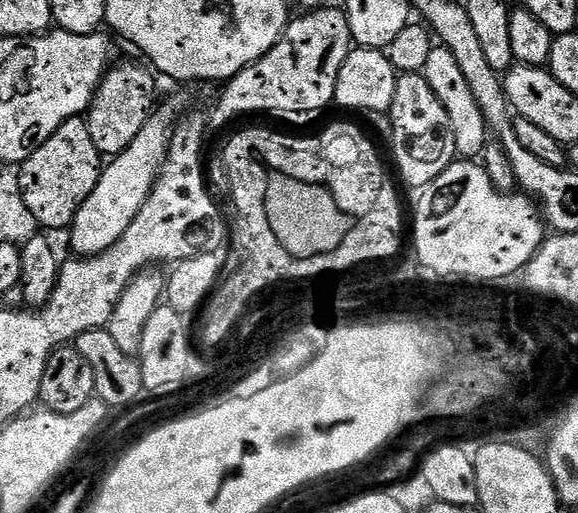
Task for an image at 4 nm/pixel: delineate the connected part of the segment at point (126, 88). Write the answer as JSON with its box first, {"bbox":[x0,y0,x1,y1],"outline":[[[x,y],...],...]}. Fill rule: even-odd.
{"bbox":[85,63,159,157],"outline":[[[117,63],[107,70],[85,116],[88,133],[92,133],[92,145],[96,145],[98,154],[103,157],[124,153],[124,149],[128,149],[128,145],[140,137],[140,129],[144,129],[148,117],[159,102],[159,80],[149,66],[146,68],[138,63]]]}

